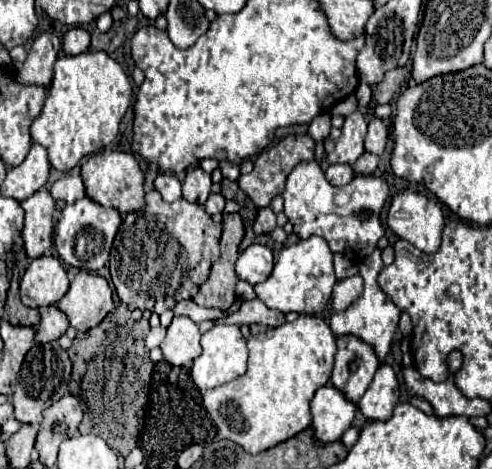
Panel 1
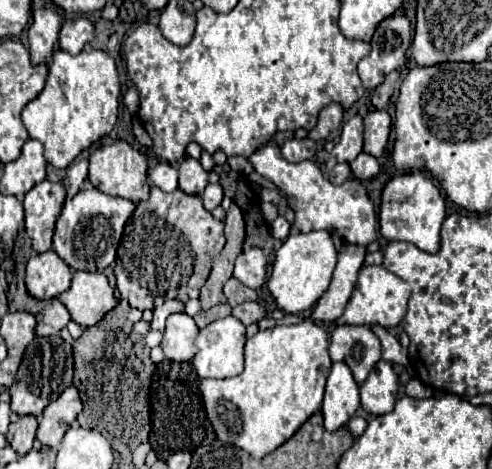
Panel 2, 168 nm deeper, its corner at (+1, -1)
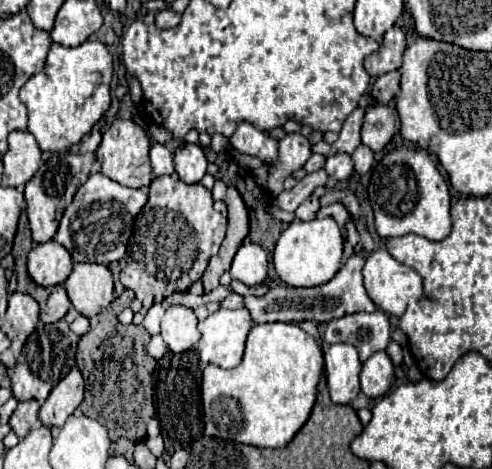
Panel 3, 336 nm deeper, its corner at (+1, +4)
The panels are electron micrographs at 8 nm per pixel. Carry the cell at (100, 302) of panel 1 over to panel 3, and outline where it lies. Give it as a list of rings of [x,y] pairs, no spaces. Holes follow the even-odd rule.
[[[74,263],[70,277],[64,281],[64,289],[74,309],[92,319],[114,301],[112,273],[98,263]]]

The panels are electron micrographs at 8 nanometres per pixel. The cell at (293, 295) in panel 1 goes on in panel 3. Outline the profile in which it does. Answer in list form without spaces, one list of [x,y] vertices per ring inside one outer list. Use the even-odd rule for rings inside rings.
[[[332,217],[312,221],[294,219],[276,241],[272,259],[276,273],[284,285],[312,287],[312,285],[324,285],[324,281],[330,281],[336,275],[336,269],[340,269],[342,249],[344,241],[340,235],[340,227]]]

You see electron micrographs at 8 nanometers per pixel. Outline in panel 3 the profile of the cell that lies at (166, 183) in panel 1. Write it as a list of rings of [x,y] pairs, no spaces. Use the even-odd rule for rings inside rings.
[[[154,143],[154,145],[150,147],[150,161],[152,161],[152,173],[154,173],[154,177],[172,175],[172,173],[174,173],[172,153],[170,153],[164,145]]]

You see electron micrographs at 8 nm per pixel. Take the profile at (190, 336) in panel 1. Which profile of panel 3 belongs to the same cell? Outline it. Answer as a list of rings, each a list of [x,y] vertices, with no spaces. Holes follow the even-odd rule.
[[[172,305],[166,309],[162,319],[162,339],[166,341],[172,353],[184,353],[192,349],[198,339],[200,331],[196,329],[198,319],[192,309],[182,305]]]

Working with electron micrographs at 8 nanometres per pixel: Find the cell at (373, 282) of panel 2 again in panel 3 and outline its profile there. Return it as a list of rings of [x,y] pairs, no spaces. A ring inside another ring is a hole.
[[[376,249],[368,255],[366,259],[366,265],[362,269],[362,275],[364,275],[364,289],[368,293],[368,297],[372,297],[374,305],[388,313],[388,315],[394,315],[394,317],[400,317],[406,309],[406,303],[412,299],[412,297],[418,297],[418,293],[422,295],[422,279],[418,277],[418,273],[414,269],[410,269],[408,265],[402,265],[398,263],[386,249]]]

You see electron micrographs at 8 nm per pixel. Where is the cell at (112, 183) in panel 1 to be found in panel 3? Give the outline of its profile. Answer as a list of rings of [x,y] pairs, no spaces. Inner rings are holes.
[[[116,119],[112,127],[102,135],[102,143],[96,149],[96,161],[100,163],[100,173],[112,177],[116,183],[124,187],[134,187],[134,189],[148,187],[152,183],[148,149],[150,149],[150,139],[142,127],[126,119]]]

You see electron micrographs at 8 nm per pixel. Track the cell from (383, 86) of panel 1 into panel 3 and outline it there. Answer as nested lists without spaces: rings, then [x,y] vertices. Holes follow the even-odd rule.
[[[392,71],[392,73],[386,73],[382,77],[378,77],[372,85],[372,97],[380,103],[380,105],[388,105],[396,93],[400,89],[400,73],[398,71]]]

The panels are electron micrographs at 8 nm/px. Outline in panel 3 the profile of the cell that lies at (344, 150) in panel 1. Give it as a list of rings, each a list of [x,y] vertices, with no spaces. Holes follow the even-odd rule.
[[[356,109],[354,113],[348,115],[348,119],[344,121],[342,125],[342,131],[340,131],[340,137],[338,141],[331,145],[331,150],[328,156],[335,155],[337,153],[348,153],[352,155],[354,149],[360,145],[360,129],[362,129],[362,119],[364,119],[364,109]]]

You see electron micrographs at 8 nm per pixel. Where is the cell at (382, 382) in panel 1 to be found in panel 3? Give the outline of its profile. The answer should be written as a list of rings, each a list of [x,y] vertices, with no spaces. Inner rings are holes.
[[[386,351],[374,353],[364,365],[362,365],[362,393],[378,399],[388,393],[388,389],[394,383],[394,367]]]

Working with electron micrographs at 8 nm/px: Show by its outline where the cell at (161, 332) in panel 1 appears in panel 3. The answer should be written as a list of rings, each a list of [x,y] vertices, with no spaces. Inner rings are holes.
[[[152,305],[150,311],[146,313],[144,317],[144,329],[150,333],[150,335],[158,335],[160,333],[160,321],[162,321],[162,315],[164,315],[164,309],[160,305]]]

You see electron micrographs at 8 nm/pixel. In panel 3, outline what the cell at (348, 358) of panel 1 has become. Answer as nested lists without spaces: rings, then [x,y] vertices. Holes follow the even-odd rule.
[[[382,311],[352,313],[330,321],[324,331],[326,343],[352,343],[364,363],[376,351],[386,349],[390,341],[390,321]]]

